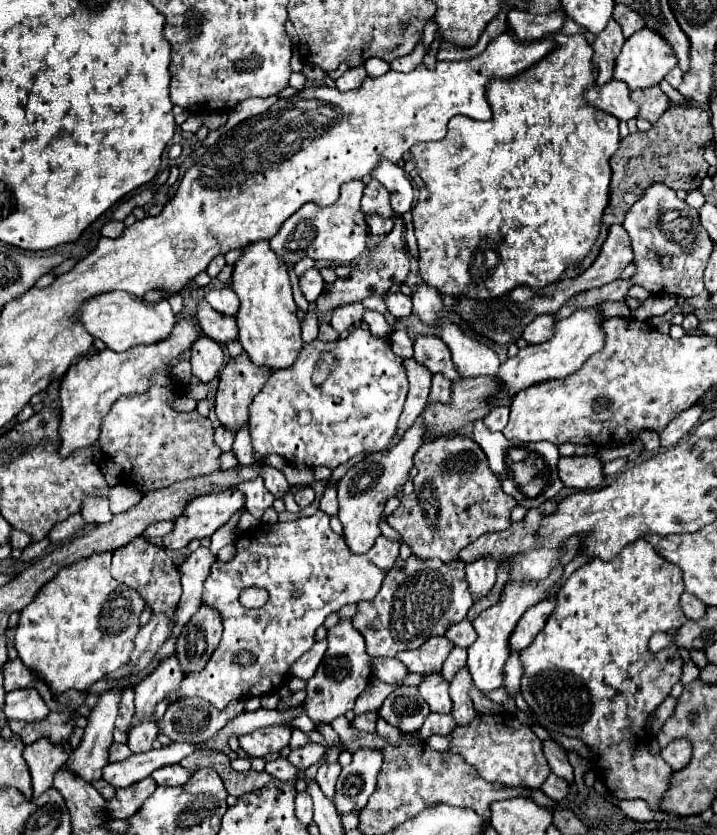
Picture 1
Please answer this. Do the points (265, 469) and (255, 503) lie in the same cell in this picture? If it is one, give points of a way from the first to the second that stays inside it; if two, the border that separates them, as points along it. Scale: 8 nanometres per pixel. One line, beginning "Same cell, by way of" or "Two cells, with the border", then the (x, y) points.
Two cells, with the border (259, 475), (264, 479), (264, 484), (266, 485), (266, 488), (275, 496), (275, 499)

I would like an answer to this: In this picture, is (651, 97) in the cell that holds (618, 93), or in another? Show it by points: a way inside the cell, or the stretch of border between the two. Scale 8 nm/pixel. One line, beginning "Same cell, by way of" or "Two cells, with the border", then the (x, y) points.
Two cells, with the border (631, 91), (630, 98), (635, 103), (638, 103), (639, 106), (637, 117)

